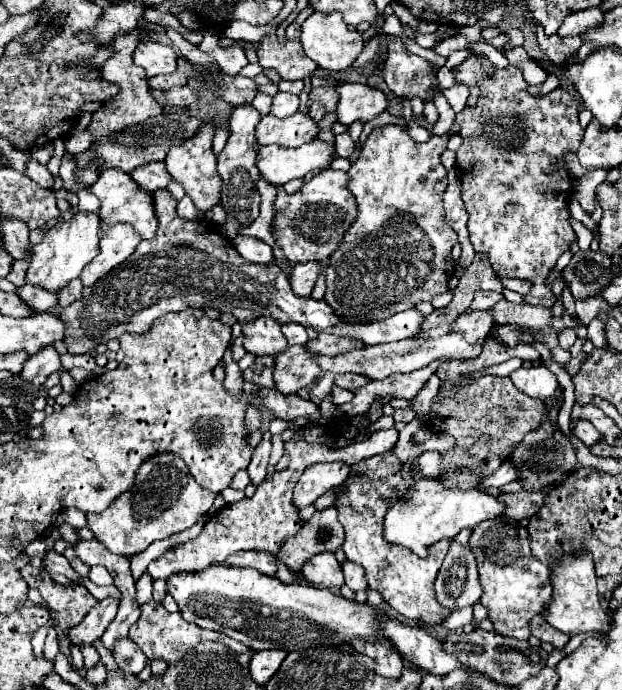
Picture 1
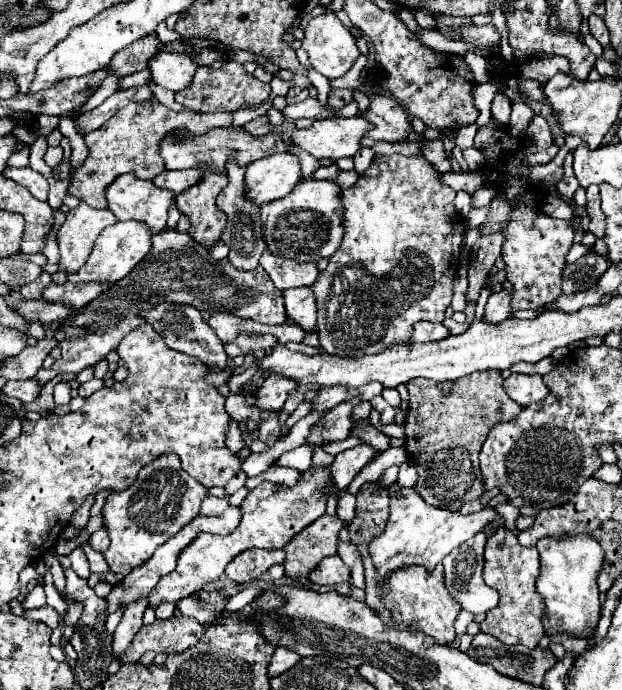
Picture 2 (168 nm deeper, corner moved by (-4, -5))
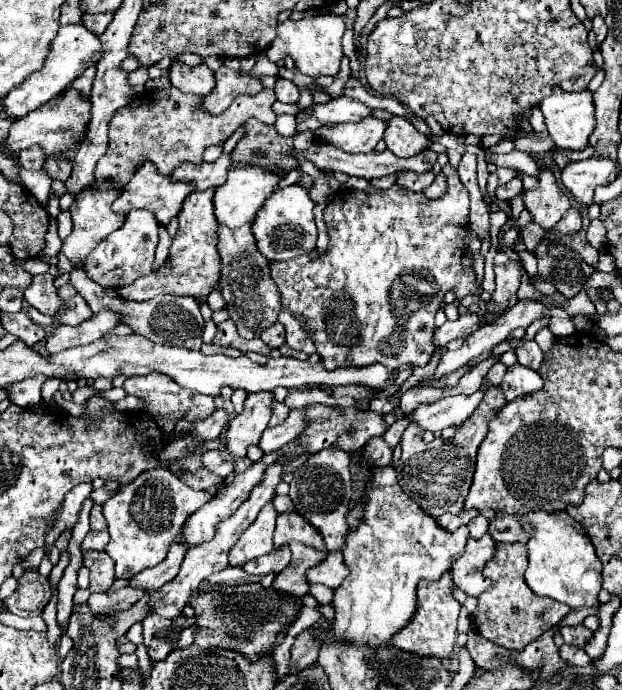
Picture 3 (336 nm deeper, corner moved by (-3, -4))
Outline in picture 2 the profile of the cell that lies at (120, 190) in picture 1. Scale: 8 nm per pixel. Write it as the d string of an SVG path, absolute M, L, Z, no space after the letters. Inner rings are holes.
M132 174L118 176L108 188L108 210L118 220L138 220L156 234L166 228L168 208L174 202L172 192L156 188L150 180L138 180Z

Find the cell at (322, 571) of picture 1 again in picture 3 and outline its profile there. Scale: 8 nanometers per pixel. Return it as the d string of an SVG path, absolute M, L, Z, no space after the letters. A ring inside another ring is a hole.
M339 551L329 553L327 559L319 563L319 567L313 567L311 571L307 571L309 583L321 583L331 589L339 587L345 577L347 577L347 567L343 565L343 555Z

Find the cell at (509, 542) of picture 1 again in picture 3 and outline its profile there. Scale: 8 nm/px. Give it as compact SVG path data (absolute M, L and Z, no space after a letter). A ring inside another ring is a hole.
M497 543L495 557L483 569L483 575L491 579L491 587L477 597L477 611L473 613L475 629L495 645L505 649L521 651L527 643L543 635L543 631L557 625L569 607L555 603L555 599L539 599L527 587L523 571L527 569L527 547L525 543Z

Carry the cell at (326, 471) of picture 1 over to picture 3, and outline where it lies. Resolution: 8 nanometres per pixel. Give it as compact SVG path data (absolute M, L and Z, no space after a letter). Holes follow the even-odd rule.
M383 437L371 439L371 443L365 445L365 451L361 455L363 467L385 467L391 461L393 461L393 447Z

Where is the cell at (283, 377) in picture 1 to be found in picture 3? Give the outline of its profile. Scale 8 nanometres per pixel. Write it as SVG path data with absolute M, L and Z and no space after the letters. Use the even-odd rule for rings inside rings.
M251 393L245 399L245 411L235 415L225 429L225 449L241 459L247 455L249 445L257 445L261 433L267 429L271 419L273 393Z

